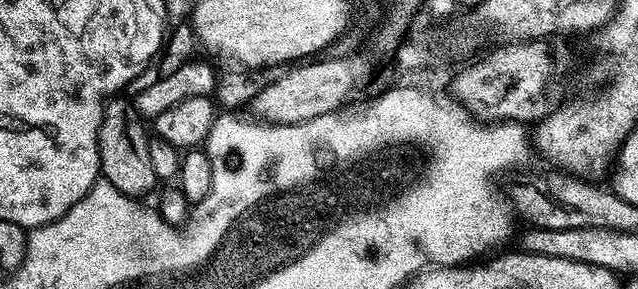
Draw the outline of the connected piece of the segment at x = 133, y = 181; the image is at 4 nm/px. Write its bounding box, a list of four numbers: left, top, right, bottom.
[100,98,158,198]

